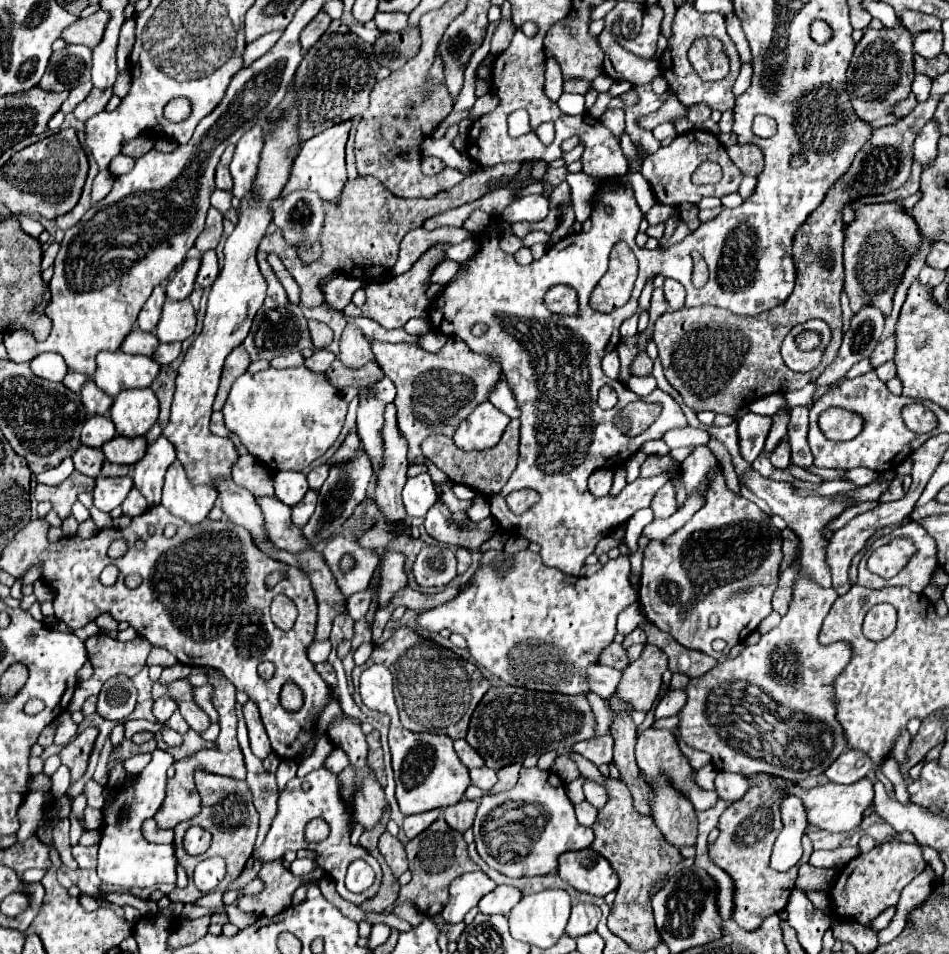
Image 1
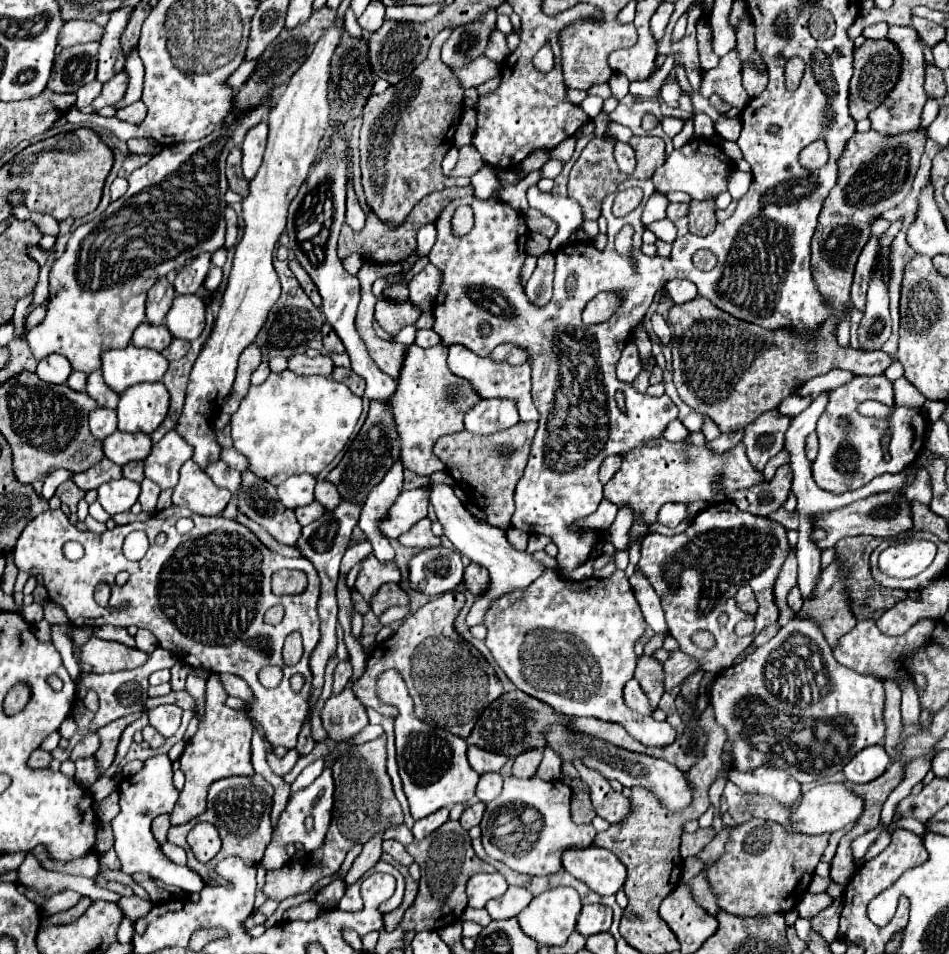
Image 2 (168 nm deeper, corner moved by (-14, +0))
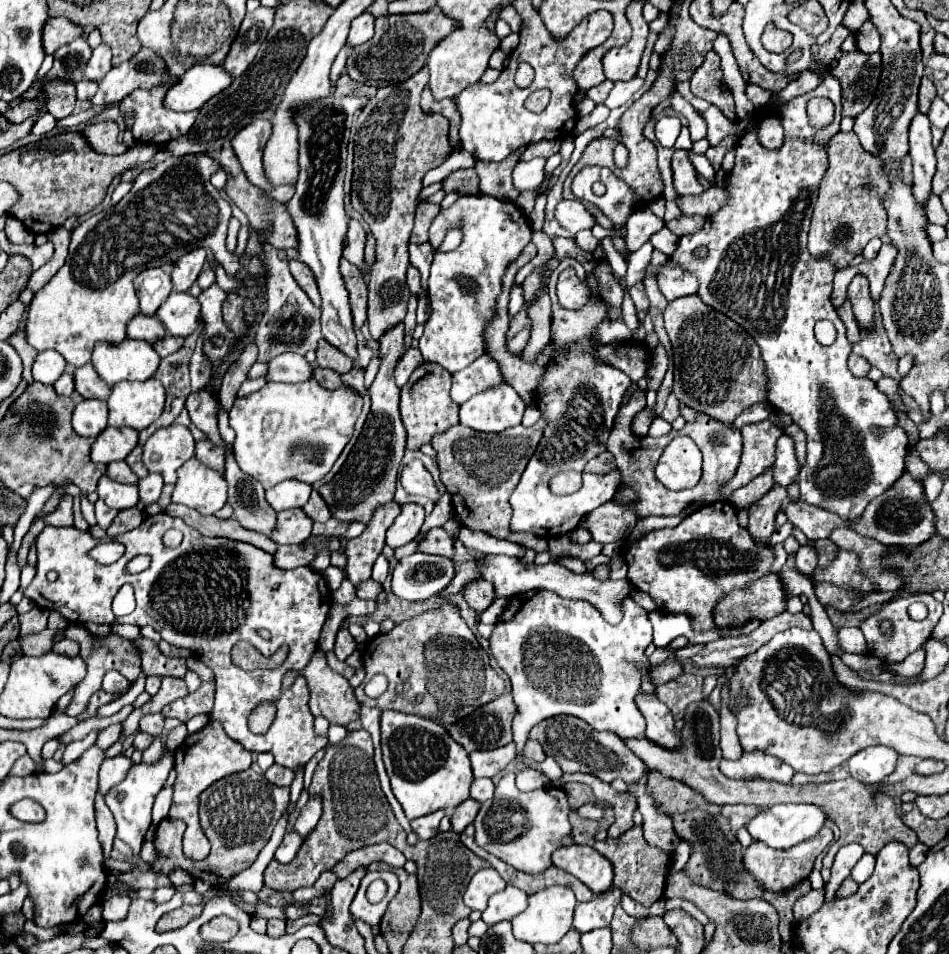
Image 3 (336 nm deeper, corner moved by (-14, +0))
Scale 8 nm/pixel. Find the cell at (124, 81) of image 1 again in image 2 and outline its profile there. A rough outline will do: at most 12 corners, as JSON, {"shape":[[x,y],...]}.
{"shape":[[136,101],[116,111],[120,121],[140,123],[146,117],[146,105]]}

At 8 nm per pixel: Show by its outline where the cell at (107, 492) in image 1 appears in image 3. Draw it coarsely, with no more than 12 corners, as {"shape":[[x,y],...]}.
{"shape":[[106,475],[96,493],[110,509],[136,507],[138,487]]}

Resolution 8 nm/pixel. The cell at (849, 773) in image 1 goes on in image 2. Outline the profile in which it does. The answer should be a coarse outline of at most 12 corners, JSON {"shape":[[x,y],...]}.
{"shape":[[882,745],[866,747],[844,767],[850,785],[874,781],[890,757]]}

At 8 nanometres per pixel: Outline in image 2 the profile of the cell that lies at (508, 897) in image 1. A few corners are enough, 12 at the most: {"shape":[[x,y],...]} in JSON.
{"shape":[[508,887],[488,901],[492,919],[512,919],[530,905],[534,895],[524,887]]}

